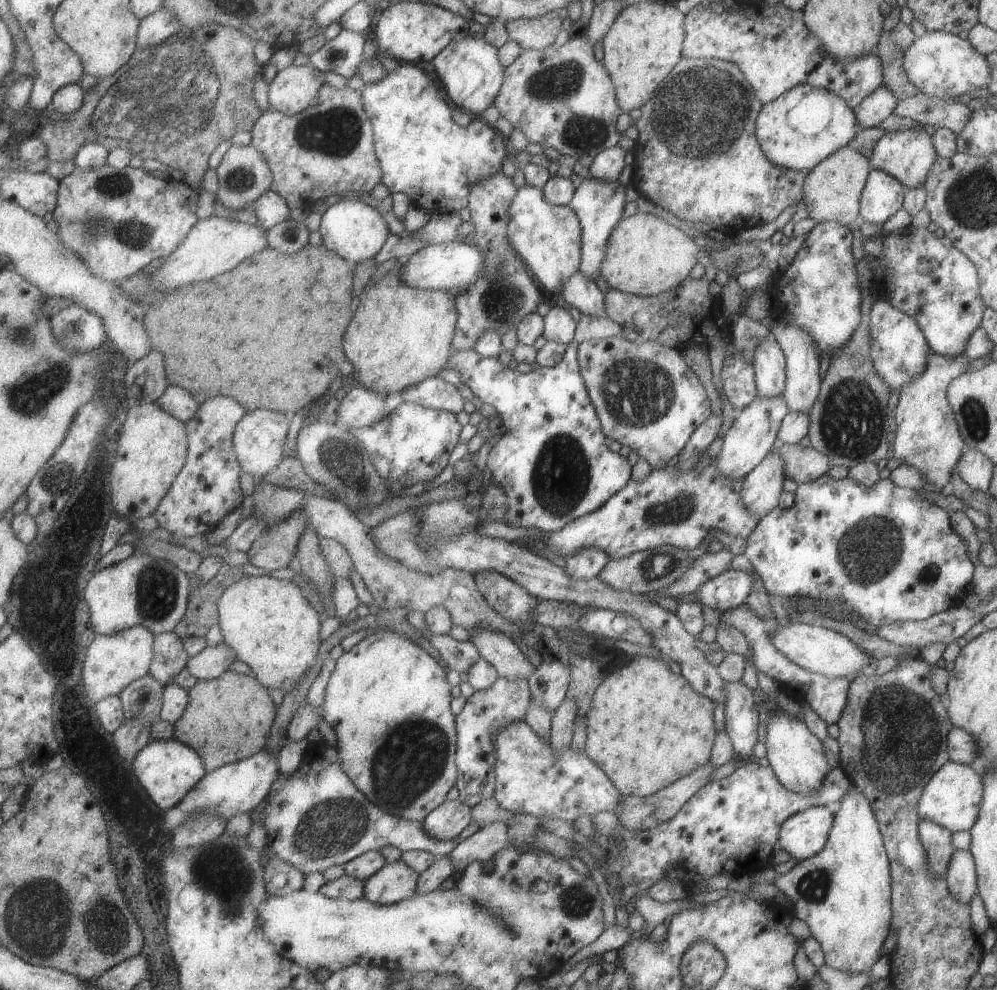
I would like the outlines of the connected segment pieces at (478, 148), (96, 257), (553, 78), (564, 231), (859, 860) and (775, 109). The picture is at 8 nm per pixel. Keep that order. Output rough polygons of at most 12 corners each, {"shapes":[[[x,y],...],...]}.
{"shapes":[[[416,63],[365,84],[383,183],[433,214],[469,208],[513,153],[462,127]],[[134,166],[78,168],[54,218],[122,282],[201,222],[200,191]],[[584,35],[525,51],[494,105],[577,160],[620,140],[614,80]],[[527,183],[511,205],[512,245],[561,294],[582,262],[568,205]],[[850,786],[824,849],[774,882],[825,965],[870,972],[891,926],[873,805]],[[802,84],[762,106],[773,164],[808,172],[862,129],[827,89]]]}

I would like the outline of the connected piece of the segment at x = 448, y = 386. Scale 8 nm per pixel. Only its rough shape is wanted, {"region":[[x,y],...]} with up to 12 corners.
{"region":[[437,377],[410,386],[405,403],[460,413],[466,398]]}

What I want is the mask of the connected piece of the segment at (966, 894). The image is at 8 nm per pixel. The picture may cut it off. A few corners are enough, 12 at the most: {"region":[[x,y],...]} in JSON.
{"region":[[955,848],[945,878],[959,902],[979,893],[975,861]]}

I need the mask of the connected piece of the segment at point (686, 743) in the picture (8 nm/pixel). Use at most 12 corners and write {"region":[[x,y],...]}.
{"region":[[668,658],[595,691],[584,752],[624,797],[710,761],[710,698]]}

